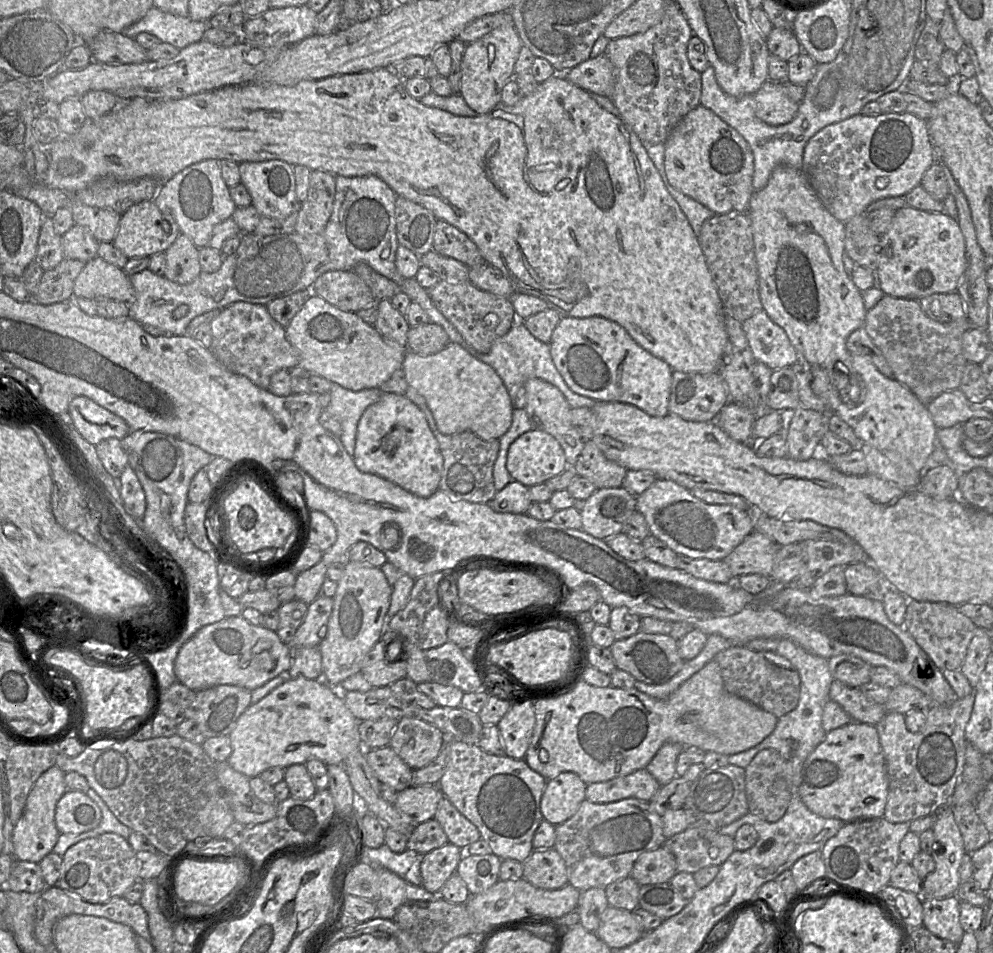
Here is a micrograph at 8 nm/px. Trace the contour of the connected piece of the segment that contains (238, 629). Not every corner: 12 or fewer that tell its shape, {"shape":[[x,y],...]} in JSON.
{"shape":[[229,616],[179,650],[193,691],[254,690],[292,665],[276,631]]}

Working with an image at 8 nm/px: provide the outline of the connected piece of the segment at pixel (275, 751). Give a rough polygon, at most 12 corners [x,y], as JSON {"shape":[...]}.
{"shape":[[289,679],[239,716],[227,763],[343,764],[364,749],[342,694]]}

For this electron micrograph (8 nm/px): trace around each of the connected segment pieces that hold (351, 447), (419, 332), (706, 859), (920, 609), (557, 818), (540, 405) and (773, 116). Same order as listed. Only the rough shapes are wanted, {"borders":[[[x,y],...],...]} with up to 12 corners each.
{"borders":[[[332,383],[324,411],[340,422],[352,457],[358,422],[379,388],[352,391]],[[438,324],[410,327],[407,348],[420,355],[450,343]],[[690,826],[666,839],[677,871],[720,867],[736,850],[719,829]],[[907,603],[903,627],[941,671],[976,630],[956,606]],[[573,772],[547,780],[540,801],[544,820],[558,826],[586,799]],[[539,378],[523,386],[534,428],[552,435],[573,467],[585,441],[571,424],[571,407]],[[781,82],[753,95],[755,115],[769,125],[792,121],[799,103]]]}

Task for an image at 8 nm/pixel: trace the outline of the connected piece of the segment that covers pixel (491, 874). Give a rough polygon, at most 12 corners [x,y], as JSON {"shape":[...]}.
{"shape":[[464,854],[456,874],[471,896],[499,880],[494,854]]}

